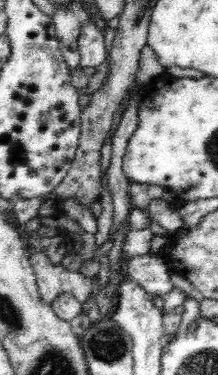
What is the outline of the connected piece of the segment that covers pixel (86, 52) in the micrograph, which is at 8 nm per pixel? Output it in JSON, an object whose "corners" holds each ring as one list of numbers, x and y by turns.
{"corners":[[95,21,83,26,79,39,79,64,83,68,100,66,107,60,107,51,104,46,104,35]]}

